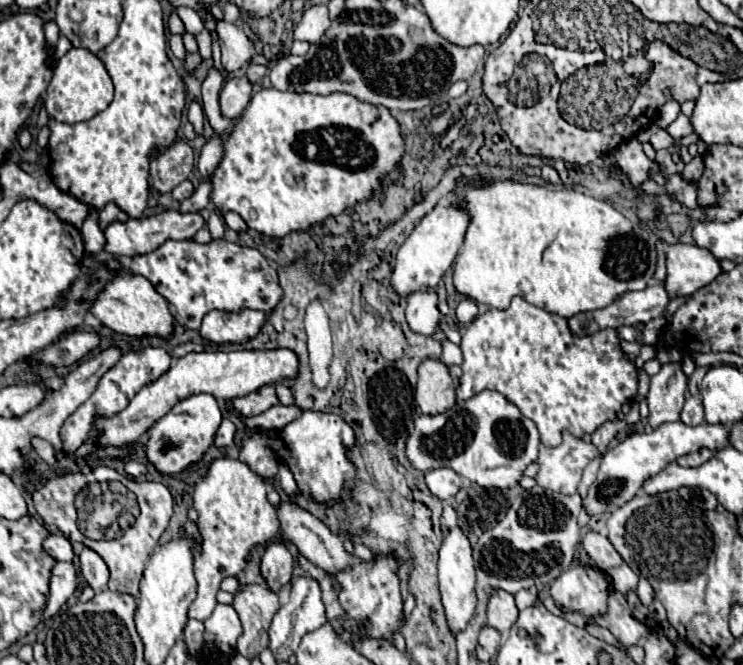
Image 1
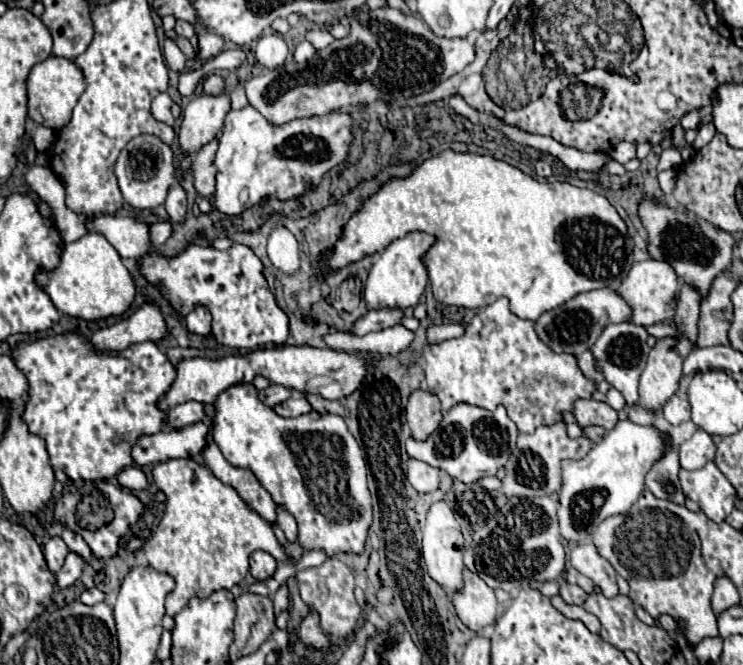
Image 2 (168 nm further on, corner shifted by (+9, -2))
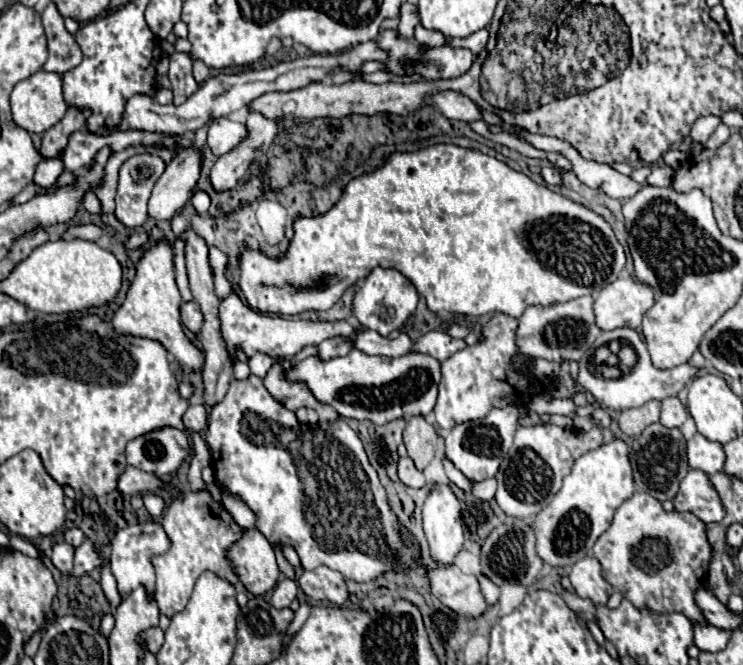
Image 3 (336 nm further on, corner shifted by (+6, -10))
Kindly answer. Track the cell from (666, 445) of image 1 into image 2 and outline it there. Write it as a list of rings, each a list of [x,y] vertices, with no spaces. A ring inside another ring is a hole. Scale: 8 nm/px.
[[[619,420],[601,442],[581,460],[567,460],[563,464],[563,488],[559,492],[559,524],[561,536],[571,544],[587,542],[587,532],[593,532],[601,520],[613,514],[625,514],[641,496],[645,476],[669,450],[663,440],[663,430],[655,426],[639,426],[631,420]]]

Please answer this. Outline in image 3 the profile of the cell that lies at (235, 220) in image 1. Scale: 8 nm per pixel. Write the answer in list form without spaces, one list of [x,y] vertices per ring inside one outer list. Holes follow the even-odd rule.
[[[194,190],[192,194],[194,194],[194,196],[190,198],[190,202],[194,204],[194,208],[196,208],[198,212],[206,212],[206,210],[208,210],[208,204],[210,204],[210,198],[206,196],[206,192],[202,192],[202,190]]]

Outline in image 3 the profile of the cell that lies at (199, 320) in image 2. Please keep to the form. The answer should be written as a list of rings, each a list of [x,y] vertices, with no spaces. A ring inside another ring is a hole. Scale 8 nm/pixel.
[[[182,302],[180,318],[182,318],[182,324],[192,332],[198,332],[202,326],[202,312],[200,308],[196,308],[196,302]]]

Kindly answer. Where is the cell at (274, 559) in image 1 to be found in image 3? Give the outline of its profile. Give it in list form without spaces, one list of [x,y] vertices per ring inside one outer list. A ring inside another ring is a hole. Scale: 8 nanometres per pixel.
[[[242,528],[242,536],[228,548],[230,568],[238,580],[254,596],[272,590],[278,582],[278,564],[268,540],[250,528]]]

